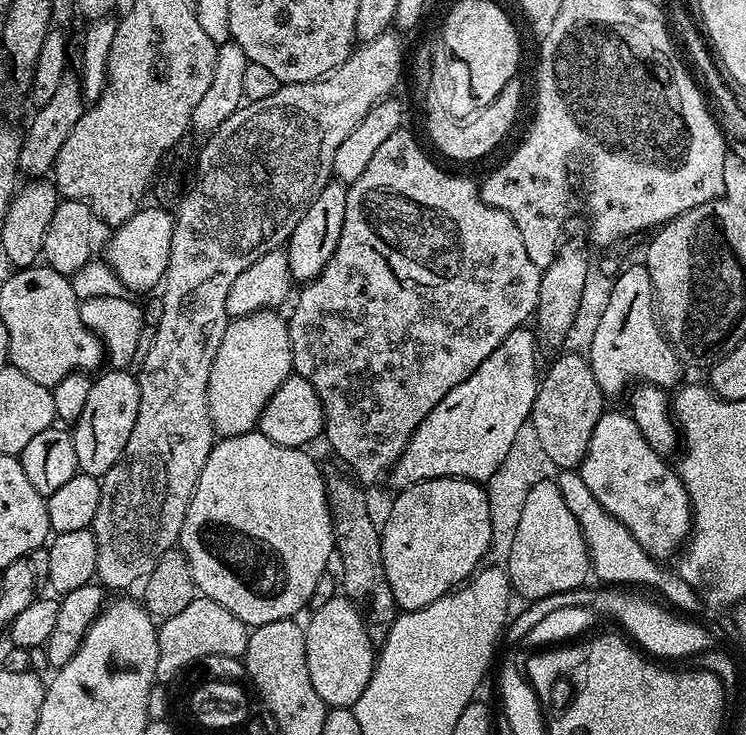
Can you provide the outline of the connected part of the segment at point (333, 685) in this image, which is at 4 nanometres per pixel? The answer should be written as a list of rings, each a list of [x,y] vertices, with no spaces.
[[[340,594],[311,615],[304,628],[310,682],[318,690],[318,698],[329,708],[351,708],[358,702],[362,690],[366,690],[374,667],[374,645],[368,637],[364,618],[356,605]]]

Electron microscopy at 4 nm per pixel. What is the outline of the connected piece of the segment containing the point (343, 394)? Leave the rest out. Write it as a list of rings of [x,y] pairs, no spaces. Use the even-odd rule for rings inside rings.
[[[407,130],[390,134],[374,158],[370,158],[366,170],[362,170],[362,178],[358,178],[348,188],[346,198],[346,218],[342,222],[342,234],[338,238],[338,246],[326,262],[322,274],[307,281],[296,300],[296,309],[292,316],[287,317],[288,333],[290,334],[290,350],[292,351],[292,366],[295,375],[306,378],[310,386],[318,394],[324,411],[323,435],[328,436],[328,444],[336,451],[340,460],[345,460],[352,467],[351,475],[361,485],[376,484],[389,475],[396,459],[406,450],[412,435],[418,430],[422,418],[458,386],[498,346],[515,328],[527,325],[533,319],[538,302],[538,286],[542,269],[530,262],[530,254],[526,254],[526,245],[522,242],[522,234],[518,234],[518,226],[514,226],[514,218],[494,206],[490,206],[480,196],[477,181],[467,180],[464,176],[455,176],[452,172],[443,172],[426,153],[420,149],[420,144]]]

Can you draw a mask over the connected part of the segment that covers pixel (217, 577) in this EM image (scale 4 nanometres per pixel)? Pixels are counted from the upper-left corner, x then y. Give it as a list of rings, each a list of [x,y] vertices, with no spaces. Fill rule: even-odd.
[[[259,430],[217,439],[206,458],[206,466],[202,466],[202,474],[198,478],[192,501],[186,510],[178,547],[190,562],[197,593],[209,596],[211,600],[218,602],[218,606],[226,606],[226,610],[230,610],[234,618],[242,618],[246,625],[259,626],[279,620],[290,620],[297,615],[295,612],[305,611],[308,608],[310,594],[314,594],[314,586],[318,586],[318,578],[322,578],[322,574],[329,571],[328,563],[331,560],[333,563],[336,539],[332,529],[332,512],[328,508],[326,476],[325,473],[320,473],[319,466],[306,453],[304,448],[278,446],[278,442],[270,442],[270,438],[263,436]]]

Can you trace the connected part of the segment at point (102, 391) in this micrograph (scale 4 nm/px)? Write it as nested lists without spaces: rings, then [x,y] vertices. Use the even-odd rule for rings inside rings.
[[[128,370],[107,371],[101,371],[93,379],[90,394],[86,394],[86,406],[82,406],[82,414],[70,428],[79,471],[97,478],[103,478],[122,458],[126,442],[130,442],[130,430],[138,422],[140,405],[139,379]]]

